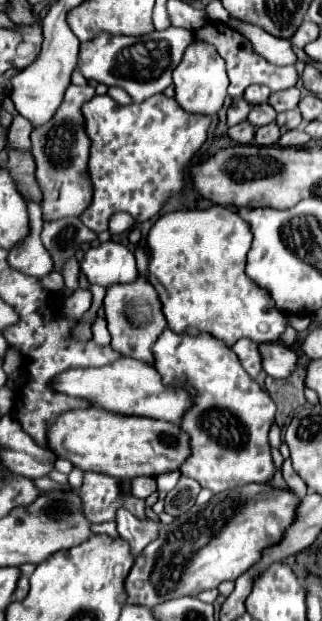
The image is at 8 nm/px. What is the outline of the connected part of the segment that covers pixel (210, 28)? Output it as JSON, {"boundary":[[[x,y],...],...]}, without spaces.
{"boundary":[[[207,20],[205,26],[195,30],[193,34],[195,34],[197,40],[213,44],[217,48],[217,52],[221,54],[221,58],[227,62],[227,76],[229,76],[227,92],[229,92],[231,98],[243,96],[245,88],[251,86],[251,84],[263,84],[263,86],[269,86],[271,92],[279,92],[279,90],[295,86],[295,82],[297,82],[295,66],[273,66],[273,64],[269,64],[265,58],[261,58],[259,54],[253,52],[253,48],[247,42],[247,38],[243,38],[237,30],[233,30],[227,24],[221,24],[221,22],[215,22],[215,20]]]}

